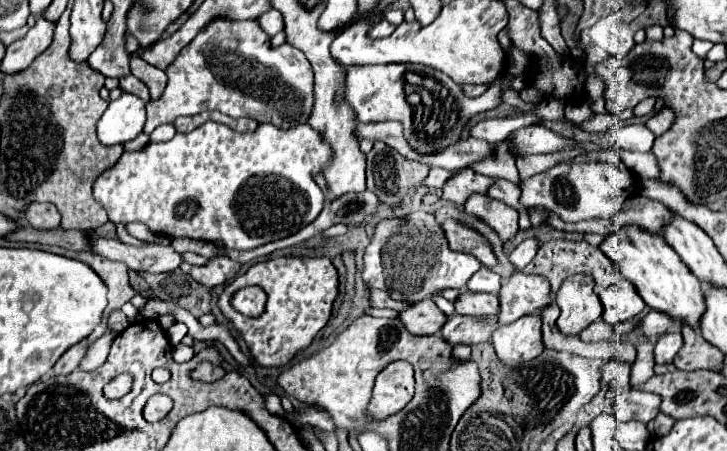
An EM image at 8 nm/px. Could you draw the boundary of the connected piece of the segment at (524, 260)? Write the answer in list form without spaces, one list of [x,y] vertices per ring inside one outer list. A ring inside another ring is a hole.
[[[525,239],[521,245],[517,245],[517,249],[509,255],[511,265],[515,267],[515,271],[521,271],[527,263],[531,263],[531,259],[537,253],[537,239]]]

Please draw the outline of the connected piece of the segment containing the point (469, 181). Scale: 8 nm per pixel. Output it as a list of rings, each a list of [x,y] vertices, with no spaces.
[[[461,169],[455,173],[453,179],[447,181],[445,189],[443,189],[443,197],[451,203],[455,203],[457,207],[463,207],[465,201],[469,199],[469,195],[473,193],[487,193],[489,187],[495,183],[495,179],[491,177],[471,177],[471,169]]]

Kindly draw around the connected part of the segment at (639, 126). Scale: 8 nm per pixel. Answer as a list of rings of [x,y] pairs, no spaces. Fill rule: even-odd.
[[[633,123],[626,125],[614,125],[610,129],[614,139],[614,149],[629,149],[629,151],[651,151],[655,135],[643,125],[643,123]]]

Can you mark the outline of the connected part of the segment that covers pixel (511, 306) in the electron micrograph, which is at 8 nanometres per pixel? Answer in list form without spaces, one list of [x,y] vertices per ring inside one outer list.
[[[513,273],[501,287],[499,325],[509,325],[523,315],[535,315],[551,305],[551,285],[541,275]]]

